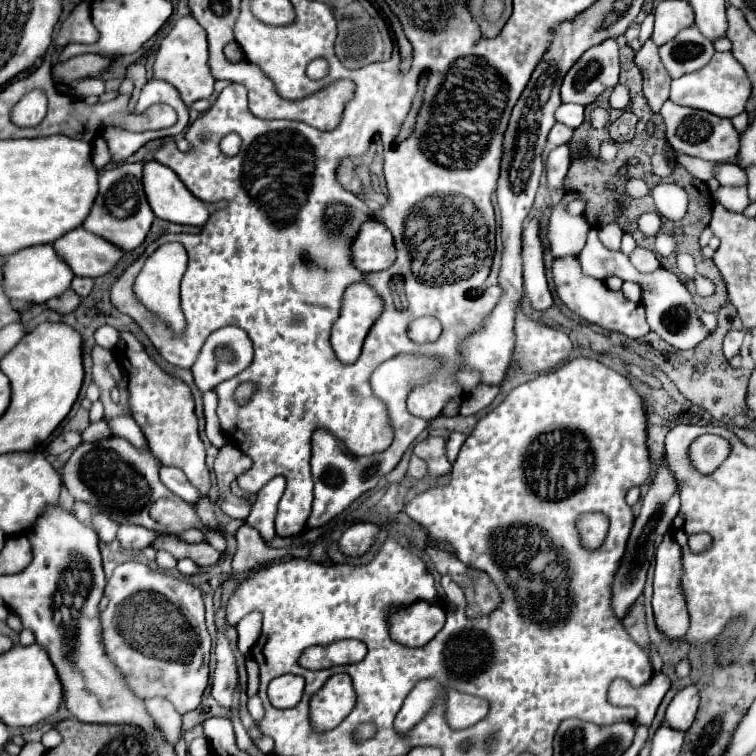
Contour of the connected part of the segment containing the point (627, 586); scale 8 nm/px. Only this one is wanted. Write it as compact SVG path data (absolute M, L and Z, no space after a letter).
M665 464L663 468L659 468L659 472L657 472L647 496L643 498L641 514L633 522L625 554L623 554L621 564L619 564L619 568L615 572L615 578L613 578L611 608L613 608L613 614L619 620L625 618L625 614L629 612L633 602L641 596L643 586L645 586L645 578L647 578L647 570L649 570L649 564L651 564L653 554L655 554L655 540L671 528L671 522L677 516L677 512L679 512L679 490L677 490L675 476L669 472L669 468Z

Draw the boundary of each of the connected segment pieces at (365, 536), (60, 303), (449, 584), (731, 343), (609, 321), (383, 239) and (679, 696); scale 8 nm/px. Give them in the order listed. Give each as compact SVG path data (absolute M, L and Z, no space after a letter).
M356 522L339 539L341 552L367 552L377 538L379 528L370 522Z
M67 290L63 296L47 302L49 310L53 310L53 312L57 312L57 314L63 314L63 316L65 316L65 314L71 314L73 310L77 310L79 304L81 304L81 298L79 298L73 290Z
M443 576L441 578L441 586L445 590L445 596L449 602L455 602L455 610L465 610L465 596L463 596L463 590L449 578L449 576Z
M733 330L733 332L729 332L729 334L725 336L725 340L723 340L723 354L725 354L727 360L731 360L733 356L739 354L743 336L745 336L745 334L743 334L743 332L737 332L737 330Z
M555 258L553 262L553 280L557 296L565 302L565 306L577 316L585 318L589 324L597 324L611 332L621 332L629 338L641 338L649 332L649 324L645 320L645 308L641 302L631 302L623 296L623 292L613 292L605 286L605 282L589 278L581 272L577 258Z
M367 220L353 246L351 246L353 264L361 272L381 272L393 266L395 262L395 246L391 232L377 220Z
M685 686L683 690L679 690L675 694L675 698L671 700L669 708L667 708L667 724L671 728L677 728L677 730L687 730L693 720L695 720L695 712L699 708L699 692L697 692L697 686Z

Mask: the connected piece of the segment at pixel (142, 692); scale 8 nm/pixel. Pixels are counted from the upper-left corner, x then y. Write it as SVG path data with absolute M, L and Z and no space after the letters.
M131 560L113 570L105 596L109 596L109 604L101 614L103 646L133 694L139 698L165 698L179 714L197 708L209 680L203 646L211 646L201 592L185 580Z

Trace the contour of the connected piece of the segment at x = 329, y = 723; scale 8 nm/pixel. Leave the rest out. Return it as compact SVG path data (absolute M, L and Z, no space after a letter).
M335 674L311 698L311 724L317 730L335 728L353 708L355 690L349 674Z

